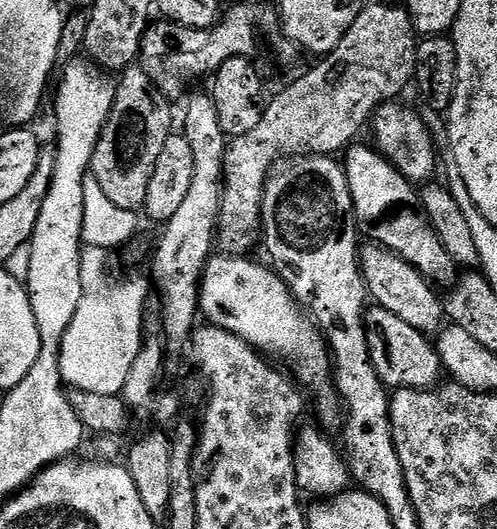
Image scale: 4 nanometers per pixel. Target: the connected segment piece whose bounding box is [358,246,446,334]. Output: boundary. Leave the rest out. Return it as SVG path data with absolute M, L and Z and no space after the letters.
M379 246L368 247L372 248L359 249L358 265L361 275L364 276L364 285L368 287L369 297L379 307L390 310L390 314L402 318L406 326L414 326L425 334L435 333L446 320L441 297L436 297L431 286L420 277L423 275L400 259L395 252L389 252L387 248Z

